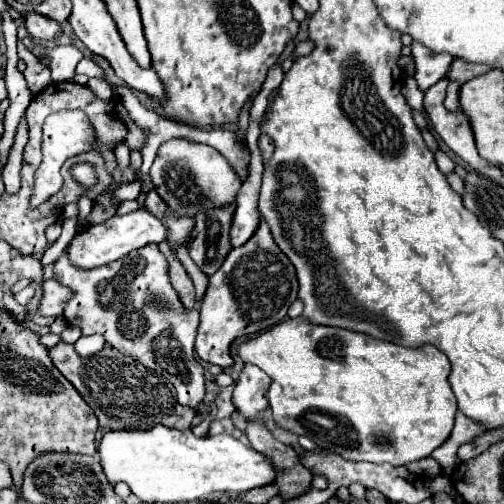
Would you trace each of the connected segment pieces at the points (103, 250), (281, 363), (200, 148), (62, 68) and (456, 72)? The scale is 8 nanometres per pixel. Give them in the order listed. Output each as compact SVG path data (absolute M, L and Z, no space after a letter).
M138 209L134 213L128 215L114 215L112 219L100 223L100 225L92 225L86 231L80 231L68 249L68 257L76 267L84 267L84 269L92 269L92 267L100 267L106 263L112 263L124 255L128 255L134 249L140 249L148 243L162 243L168 239L168 231L162 225L162 221L158 217L154 217L148 209Z
M296 317L242 343L238 355L244 363L254 363L272 377L266 397L280 427L304 435L318 447L350 461L390 463L394 467L420 461L430 457L450 437L454 427L458 407L448 383L452 367L446 355L432 345L408 349L348 329L312 325Z
M170 139L162 143L158 157L150 169L152 183L158 195L170 205L176 215L194 217L198 211L210 207L222 207L236 201L236 193L242 183L232 171L228 161L210 145L192 143L188 139Z
M30 37L24 39L28 51L36 57L48 57L52 65L52 81L68 81L74 79L74 69L78 61L84 57L76 47L46 47L34 43Z
M454 59L452 65L450 65L450 73L448 73L448 79L450 81L458 81L458 83L466 83L482 73L490 71L490 67L486 65L476 65L476 63L470 63L470 61L464 61L464 59Z

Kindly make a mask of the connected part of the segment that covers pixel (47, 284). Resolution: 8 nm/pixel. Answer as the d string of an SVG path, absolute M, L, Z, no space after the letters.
M46 279L42 283L42 299L36 309L42 317L58 317L64 311L64 303L70 299L70 293L66 287L62 287L56 279Z

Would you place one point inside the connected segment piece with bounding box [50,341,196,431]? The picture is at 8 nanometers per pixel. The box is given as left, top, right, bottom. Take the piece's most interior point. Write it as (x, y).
(124, 395)

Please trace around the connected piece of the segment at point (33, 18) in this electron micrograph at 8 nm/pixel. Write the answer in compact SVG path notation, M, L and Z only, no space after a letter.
M38 13L24 15L24 21L26 21L26 31L36 41L54 41L62 33L60 25L56 21L48 19L48 17L42 17Z

